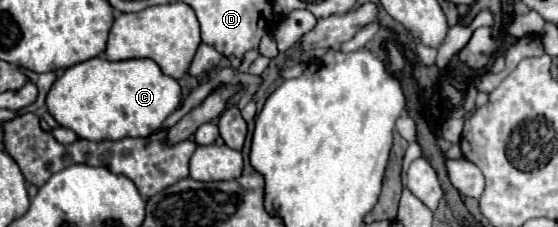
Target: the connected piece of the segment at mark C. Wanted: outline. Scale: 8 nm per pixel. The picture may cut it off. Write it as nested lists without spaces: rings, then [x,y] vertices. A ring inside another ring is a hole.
[[[92,57],[88,61],[68,67],[52,85],[46,95],[46,107],[58,125],[72,129],[80,139],[90,141],[118,141],[126,137],[146,137],[160,129],[164,119],[180,105],[180,85],[176,79],[162,73],[152,59],[126,59],[108,61],[106,57]]]

